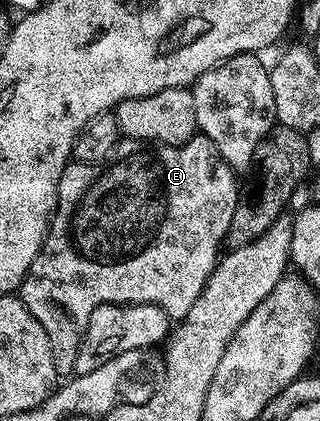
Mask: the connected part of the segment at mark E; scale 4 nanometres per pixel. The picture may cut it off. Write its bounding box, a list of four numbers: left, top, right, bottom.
[20,135,238,375]

